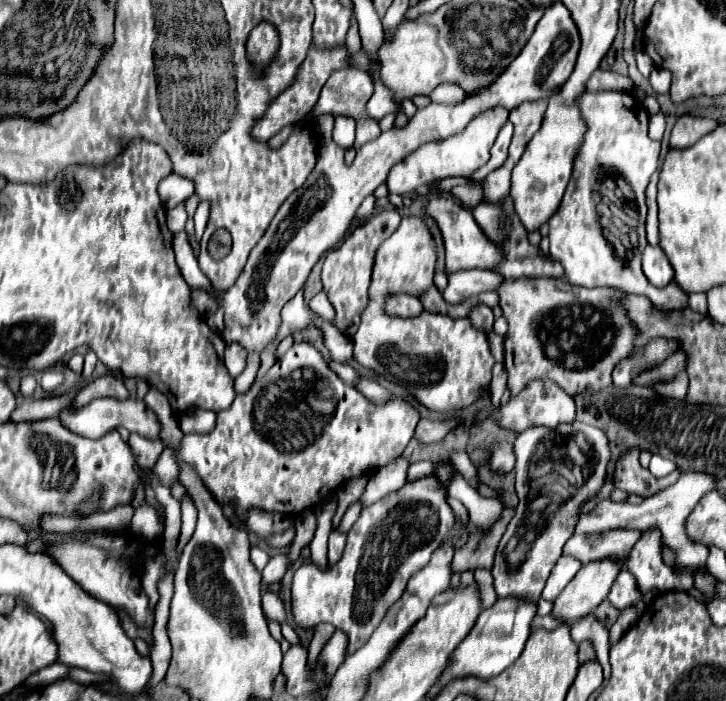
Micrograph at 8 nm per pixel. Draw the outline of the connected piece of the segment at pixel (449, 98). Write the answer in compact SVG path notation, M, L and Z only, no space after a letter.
M445 82L445 84L439 84L439 86L431 92L429 98L431 98L433 102L439 102L439 104L455 105L466 98L466 93L462 88L459 88L459 84Z

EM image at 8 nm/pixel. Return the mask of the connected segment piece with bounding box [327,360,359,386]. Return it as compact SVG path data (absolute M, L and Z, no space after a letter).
M327 362L327 366L331 368L331 370L335 370L337 372L337 376L343 380L343 382L347 382L349 386L353 386L353 382L357 382L357 378L359 378L359 374L349 366L349 364L341 364L341 362Z

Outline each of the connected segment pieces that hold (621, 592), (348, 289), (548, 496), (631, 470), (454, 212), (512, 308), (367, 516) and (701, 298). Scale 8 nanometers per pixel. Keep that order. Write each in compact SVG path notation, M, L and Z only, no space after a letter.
M623 568L623 572L619 572L619 576L617 576L617 580L609 592L609 602L617 610L625 610L629 606L635 606L639 600L649 604L653 598L647 598L647 594L643 594L637 588L637 580L631 576L631 572L627 568Z
M381 210L381 212L373 214L369 220L357 224L343 238L343 242L339 246L335 246L333 250L329 250L329 254L325 256L323 270L321 270L323 292L327 294L333 310L335 310L333 326L347 338L351 338L357 332L361 314L369 304L369 284L371 284L375 252L381 246L381 242L387 240L397 230L399 222L401 222L401 216L395 210Z
M561 424L557 430L547 430L547 428L529 428L521 432L515 440L515 454L517 454L517 464L515 464L515 474L517 474L517 496L519 504L515 510L515 516L511 524L507 526L507 532L499 544L495 564L491 568L493 578L495 578L495 590L497 596L519 596L519 598L533 598L539 600L541 590L545 588L545 582L555 566L555 562L561 556L561 550L565 542L573 536L577 520L579 520L579 510L587 500L593 500L599 492L599 488L605 482L607 476L607 464L611 460L611 450L609 450L609 440L607 436L589 424Z
M629 450L621 456L615 470L615 488L621 488L639 496L653 496L655 492L675 484L679 470L665 478L655 478L649 470L643 470L639 464L639 450Z
M431 198L427 204L427 216L431 216L441 232L443 246L445 246L445 274L453 274L459 270L473 270L483 268L489 270L499 264L503 258L499 244L489 242L487 236L483 238L483 232L479 232L479 226L475 224L471 210L461 208L453 198Z
M519 278L503 280L497 288L497 294L503 316L509 322L509 332L505 336L505 370L509 374L507 386L511 396L517 396L517 392L525 388L527 380L533 378L553 380L571 396L585 388L611 386L613 366L627 356L627 348L631 348L631 336L635 336L635 332L631 332L631 324L627 324L627 316L619 312L619 304L613 300L621 298L621 292L607 292L607 288L581 288L567 284L567 280L561 278Z
M423 476L415 482L407 482L401 490L391 492L379 502L367 506L349 530L347 548L337 564L329 566L327 570L321 570L313 562L301 564L301 568L297 568L291 584L291 614L295 618L295 626L309 630L321 622L331 622L337 630L347 634L347 656L353 654L369 640L391 604L403 596L409 578L427 566L431 552L435 552L435 548L441 544L441 538L451 530L453 522L455 514L445 502L445 490L435 476Z
M691 293L688 298L689 307L702 315L707 314L707 299L705 293Z

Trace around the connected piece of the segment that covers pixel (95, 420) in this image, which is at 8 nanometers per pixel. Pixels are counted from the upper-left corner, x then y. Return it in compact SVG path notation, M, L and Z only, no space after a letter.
M97 398L97 400L91 400L87 406L81 406L81 408L75 408L75 406L67 406L59 412L59 420L61 424L71 430L73 434L77 436L85 436L85 438L101 438L105 436L107 432L111 430L117 430L117 428L127 428L129 432L137 432L145 438L153 438L157 440L159 438L159 422L155 420L155 414L141 402L141 400L117 400L117 398Z

